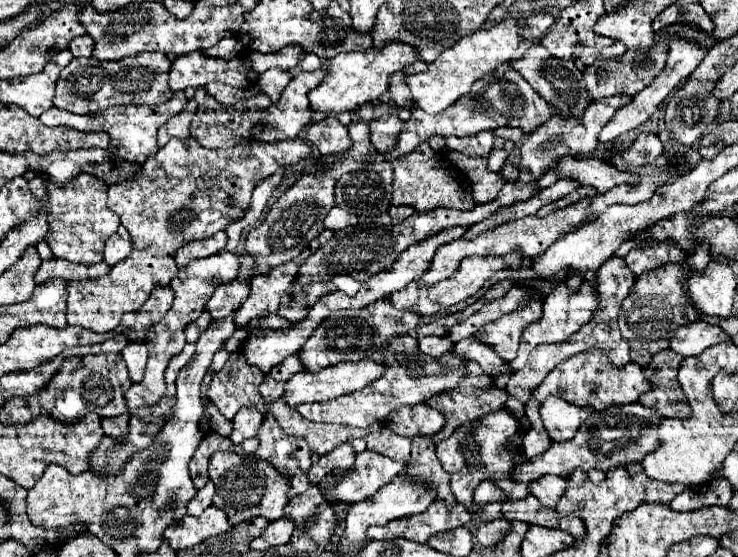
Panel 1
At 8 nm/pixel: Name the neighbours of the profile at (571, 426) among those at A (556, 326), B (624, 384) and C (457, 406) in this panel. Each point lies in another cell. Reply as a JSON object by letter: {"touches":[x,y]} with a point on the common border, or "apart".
{"A":"apart","B":{"touches":[568,401]},"C":"apart"}

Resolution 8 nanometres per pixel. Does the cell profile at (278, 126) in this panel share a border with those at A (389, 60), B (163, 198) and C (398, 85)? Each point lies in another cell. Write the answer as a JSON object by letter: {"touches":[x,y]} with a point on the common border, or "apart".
{"A":{"touches":[315,87]},"B":{"touches":[274,141]},"C":"apart"}

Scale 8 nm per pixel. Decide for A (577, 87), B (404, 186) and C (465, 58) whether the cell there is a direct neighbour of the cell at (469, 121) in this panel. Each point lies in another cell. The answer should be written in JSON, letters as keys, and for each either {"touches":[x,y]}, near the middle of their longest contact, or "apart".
{"A":{"touches":[534,87]},"B":{"touches":[409,152]},"C":{"touches":[463,94]}}

